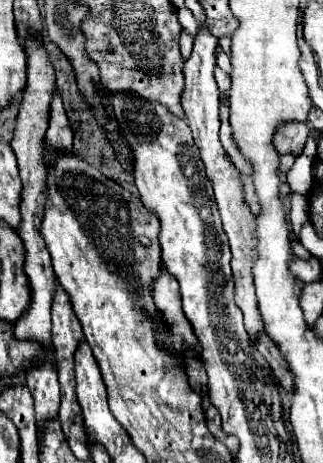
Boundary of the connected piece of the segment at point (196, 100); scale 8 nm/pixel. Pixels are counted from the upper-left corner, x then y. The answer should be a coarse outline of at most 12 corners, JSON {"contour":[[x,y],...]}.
{"contour":[[201,25],[181,105],[233,253],[235,303],[263,331],[251,277],[253,213],[219,141],[217,39]]}

